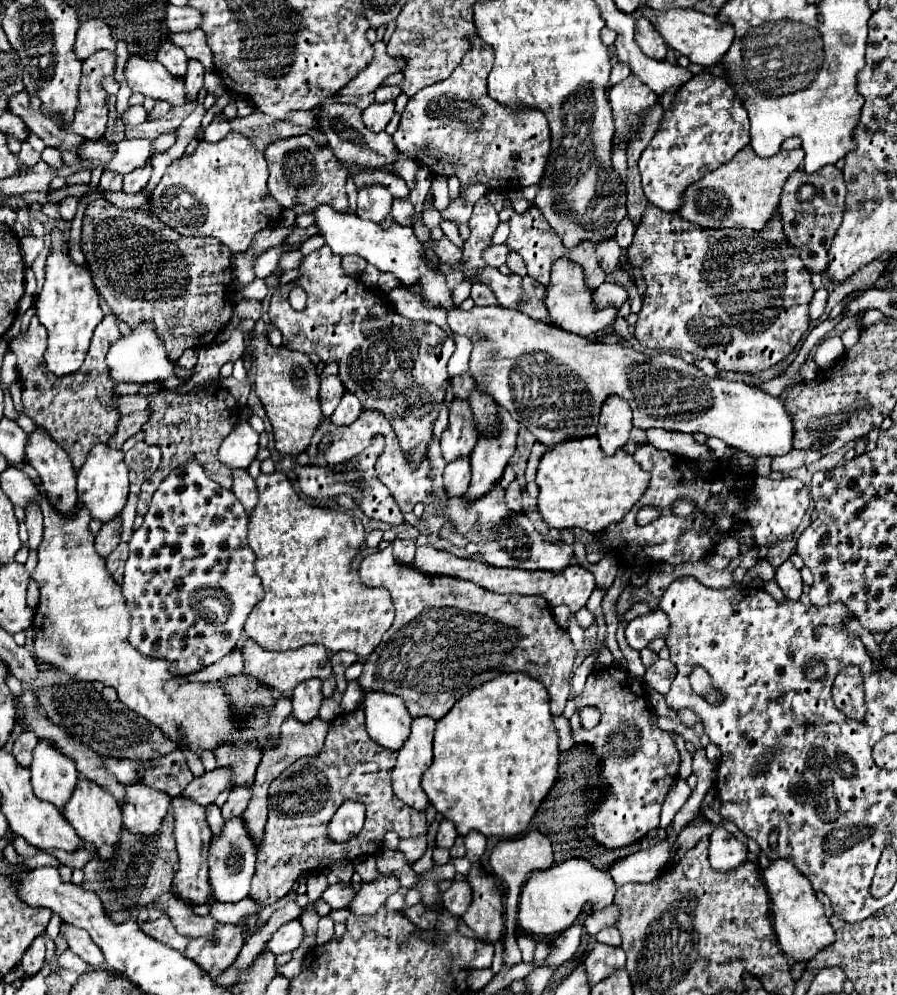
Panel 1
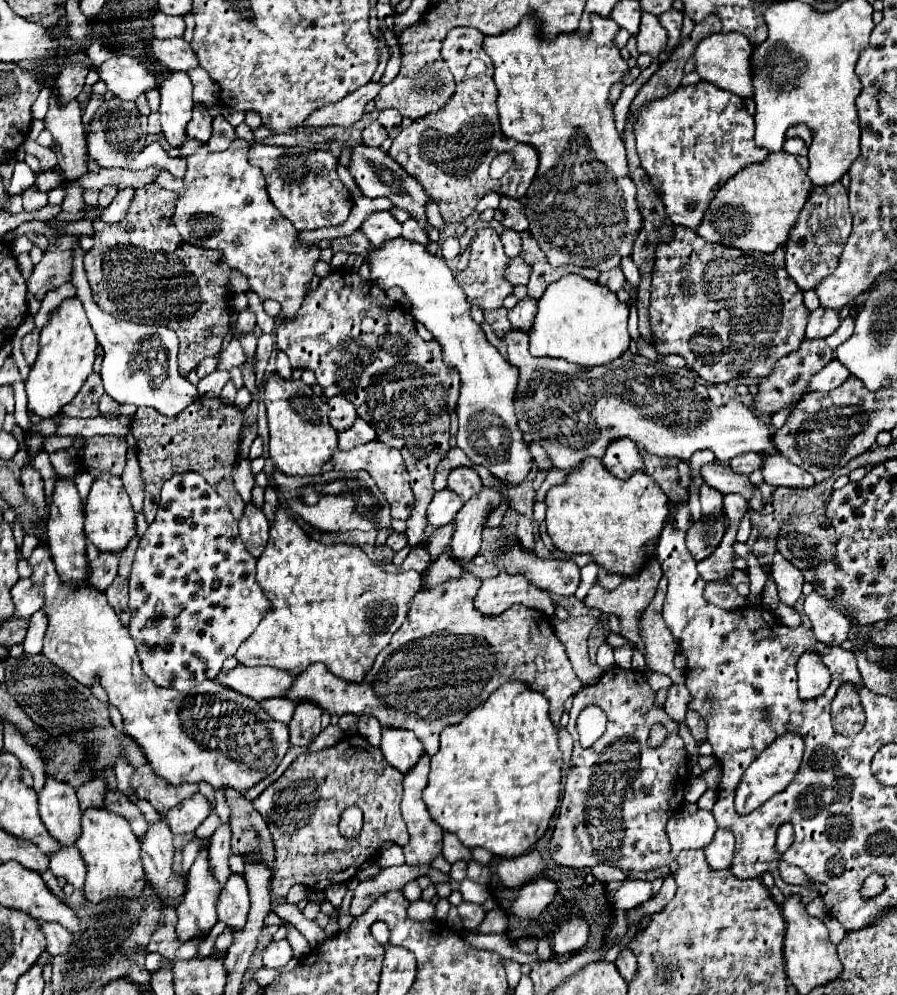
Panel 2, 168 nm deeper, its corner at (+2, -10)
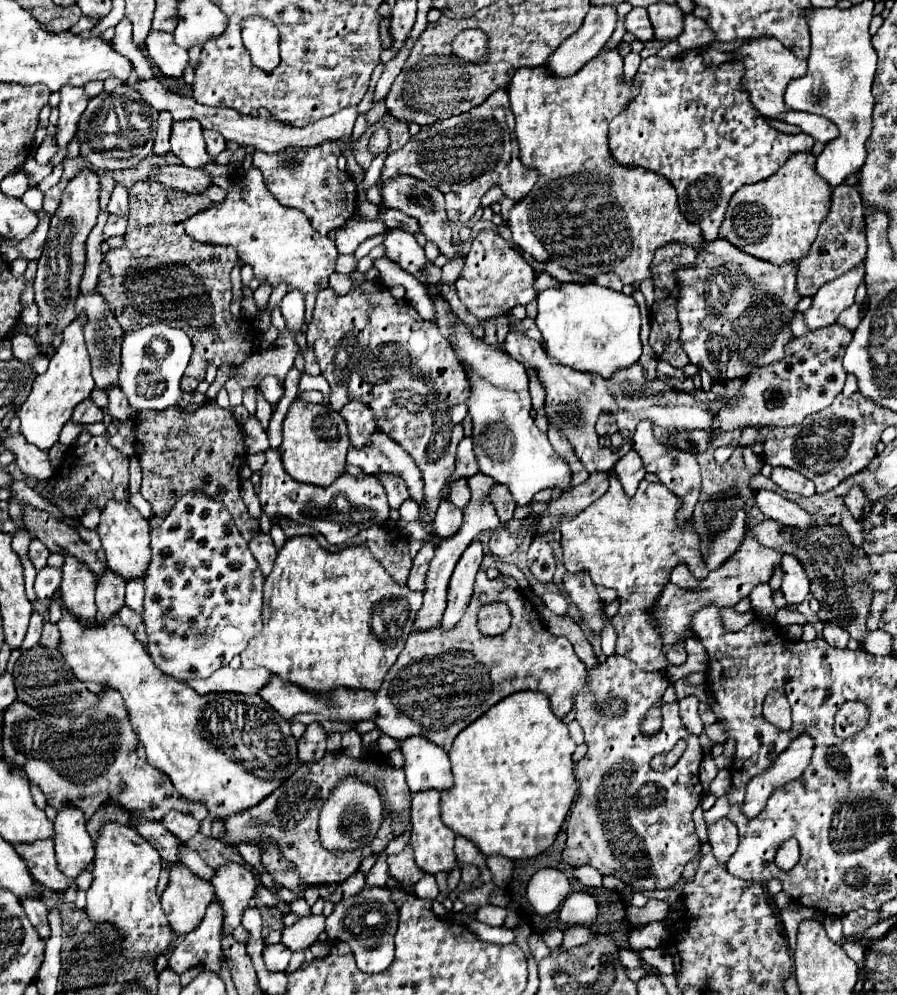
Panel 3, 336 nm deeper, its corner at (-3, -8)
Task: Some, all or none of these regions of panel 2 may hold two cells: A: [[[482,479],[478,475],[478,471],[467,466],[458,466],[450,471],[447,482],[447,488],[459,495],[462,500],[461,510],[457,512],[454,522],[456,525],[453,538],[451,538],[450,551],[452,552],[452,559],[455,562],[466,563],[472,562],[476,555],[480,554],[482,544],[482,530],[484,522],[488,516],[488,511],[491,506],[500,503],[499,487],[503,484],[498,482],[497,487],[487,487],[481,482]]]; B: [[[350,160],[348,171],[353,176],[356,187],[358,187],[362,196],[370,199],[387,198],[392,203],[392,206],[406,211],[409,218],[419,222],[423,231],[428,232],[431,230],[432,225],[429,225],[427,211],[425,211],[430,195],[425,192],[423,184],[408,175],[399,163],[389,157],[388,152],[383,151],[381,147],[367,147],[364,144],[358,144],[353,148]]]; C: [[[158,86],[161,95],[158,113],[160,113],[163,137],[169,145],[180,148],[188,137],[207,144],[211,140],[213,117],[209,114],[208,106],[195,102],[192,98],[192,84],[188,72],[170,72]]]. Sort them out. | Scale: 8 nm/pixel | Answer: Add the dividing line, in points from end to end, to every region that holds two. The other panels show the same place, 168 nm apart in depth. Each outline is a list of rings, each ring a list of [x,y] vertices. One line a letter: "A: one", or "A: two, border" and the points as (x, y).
A: two, border (484, 486), (477, 495), (462, 504)
B: one
C: two, border (195, 102), (192, 106), (191, 118), (185, 129), (188, 136)

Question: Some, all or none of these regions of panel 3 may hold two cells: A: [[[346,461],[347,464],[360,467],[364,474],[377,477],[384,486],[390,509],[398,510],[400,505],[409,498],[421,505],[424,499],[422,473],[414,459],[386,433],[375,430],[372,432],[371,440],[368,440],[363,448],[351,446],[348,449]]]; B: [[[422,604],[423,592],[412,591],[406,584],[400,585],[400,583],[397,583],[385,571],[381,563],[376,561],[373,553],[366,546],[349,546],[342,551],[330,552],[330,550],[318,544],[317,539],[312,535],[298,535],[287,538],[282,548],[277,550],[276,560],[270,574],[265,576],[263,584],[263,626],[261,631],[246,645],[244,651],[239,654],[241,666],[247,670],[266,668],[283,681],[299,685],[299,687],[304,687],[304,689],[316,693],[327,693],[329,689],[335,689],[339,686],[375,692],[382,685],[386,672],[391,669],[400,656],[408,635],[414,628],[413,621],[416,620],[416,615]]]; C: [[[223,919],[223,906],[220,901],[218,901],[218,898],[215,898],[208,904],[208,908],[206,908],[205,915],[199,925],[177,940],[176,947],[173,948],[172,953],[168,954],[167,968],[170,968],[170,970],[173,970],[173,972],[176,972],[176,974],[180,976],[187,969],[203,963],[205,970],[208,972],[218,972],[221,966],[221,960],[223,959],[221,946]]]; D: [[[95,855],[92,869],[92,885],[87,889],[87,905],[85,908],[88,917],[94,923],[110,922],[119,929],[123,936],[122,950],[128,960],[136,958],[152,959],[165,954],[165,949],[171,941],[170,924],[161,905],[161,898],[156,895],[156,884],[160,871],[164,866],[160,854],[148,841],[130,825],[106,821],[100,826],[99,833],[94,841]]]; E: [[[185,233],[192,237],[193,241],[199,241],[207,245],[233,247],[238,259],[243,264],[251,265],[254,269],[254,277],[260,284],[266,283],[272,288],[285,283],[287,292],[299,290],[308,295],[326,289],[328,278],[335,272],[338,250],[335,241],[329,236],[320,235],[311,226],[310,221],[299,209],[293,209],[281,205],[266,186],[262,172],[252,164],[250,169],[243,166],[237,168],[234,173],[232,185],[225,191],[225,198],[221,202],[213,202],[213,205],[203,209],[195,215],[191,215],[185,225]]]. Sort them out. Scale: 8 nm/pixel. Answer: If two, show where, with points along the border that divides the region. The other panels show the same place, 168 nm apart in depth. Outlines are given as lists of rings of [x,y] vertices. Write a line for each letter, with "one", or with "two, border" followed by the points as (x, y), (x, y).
A: two, border (375, 475), (382, 472), (396, 473), (407, 486), (409, 497)
B: one
C: one
D: one
E: one

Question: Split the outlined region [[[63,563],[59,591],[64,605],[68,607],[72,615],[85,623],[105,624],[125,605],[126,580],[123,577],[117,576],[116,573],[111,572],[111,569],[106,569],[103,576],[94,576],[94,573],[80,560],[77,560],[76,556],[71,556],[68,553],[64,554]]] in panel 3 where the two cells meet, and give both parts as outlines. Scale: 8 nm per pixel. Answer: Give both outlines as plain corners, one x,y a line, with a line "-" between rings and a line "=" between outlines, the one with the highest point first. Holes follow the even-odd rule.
64,554
60,596
70,613
85,623
96,622
97,607
95,590
97,576
88,567
77,560
76,556
=
106,569
103,576
97,576
95,602
98,624
105,624
125,605
125,586
126,580
111,569

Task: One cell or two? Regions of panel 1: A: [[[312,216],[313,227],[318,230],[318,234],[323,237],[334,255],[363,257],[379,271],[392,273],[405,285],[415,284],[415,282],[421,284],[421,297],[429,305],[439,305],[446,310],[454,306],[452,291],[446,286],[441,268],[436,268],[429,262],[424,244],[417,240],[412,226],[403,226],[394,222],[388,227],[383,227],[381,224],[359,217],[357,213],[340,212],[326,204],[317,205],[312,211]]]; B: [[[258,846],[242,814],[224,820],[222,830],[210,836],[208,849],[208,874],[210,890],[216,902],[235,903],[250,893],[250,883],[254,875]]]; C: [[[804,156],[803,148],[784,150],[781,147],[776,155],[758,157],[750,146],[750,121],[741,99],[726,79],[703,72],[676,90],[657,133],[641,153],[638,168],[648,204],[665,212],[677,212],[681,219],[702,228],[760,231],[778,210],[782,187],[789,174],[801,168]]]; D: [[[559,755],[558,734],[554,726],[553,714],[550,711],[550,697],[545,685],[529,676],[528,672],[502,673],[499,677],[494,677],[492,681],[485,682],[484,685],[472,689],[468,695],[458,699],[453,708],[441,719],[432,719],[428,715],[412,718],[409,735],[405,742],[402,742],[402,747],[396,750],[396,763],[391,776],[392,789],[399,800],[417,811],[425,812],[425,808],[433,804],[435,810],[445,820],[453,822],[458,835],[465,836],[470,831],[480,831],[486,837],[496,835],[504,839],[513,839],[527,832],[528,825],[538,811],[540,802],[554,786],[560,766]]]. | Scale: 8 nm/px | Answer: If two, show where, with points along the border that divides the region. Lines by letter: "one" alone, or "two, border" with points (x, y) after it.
A: one
B: one
C: two, border (749, 144), (746, 143), (728, 161), (689, 184), (681, 194), (681, 203), (676, 211)
D: two, border (436, 720), (431, 745), (432, 760), (422, 773), (420, 780), (422, 790), (430, 803)

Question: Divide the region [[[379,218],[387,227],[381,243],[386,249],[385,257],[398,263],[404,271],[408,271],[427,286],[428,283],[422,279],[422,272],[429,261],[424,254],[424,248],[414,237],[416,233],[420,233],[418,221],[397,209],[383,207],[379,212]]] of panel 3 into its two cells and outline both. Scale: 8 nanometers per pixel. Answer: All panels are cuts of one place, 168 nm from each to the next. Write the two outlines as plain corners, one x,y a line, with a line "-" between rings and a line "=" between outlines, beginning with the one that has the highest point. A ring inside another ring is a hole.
382,207
379,212
379,218
384,221
388,229
405,229
405,231
408,231
408,233
411,233
411,235
420,233
420,225
418,224
418,221
413,219
413,217
398,211
397,209
=
386,228
383,234
384,239
381,244
386,249
385,257
398,263
404,271
408,271
427,286
428,283
422,279
422,272
429,261
424,254
424,248
417,243
414,235
399,228

